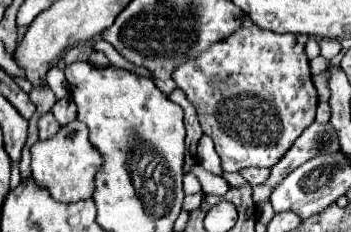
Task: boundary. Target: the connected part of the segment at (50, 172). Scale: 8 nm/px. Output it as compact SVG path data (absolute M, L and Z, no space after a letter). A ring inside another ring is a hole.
M79 120L69 126L59 128L59 132L49 140L39 140L31 148L31 170L33 180L39 188L49 190L51 198L57 202L77 202L87 200L93 194L93 178L101 168L101 156L89 146L87 126Z

